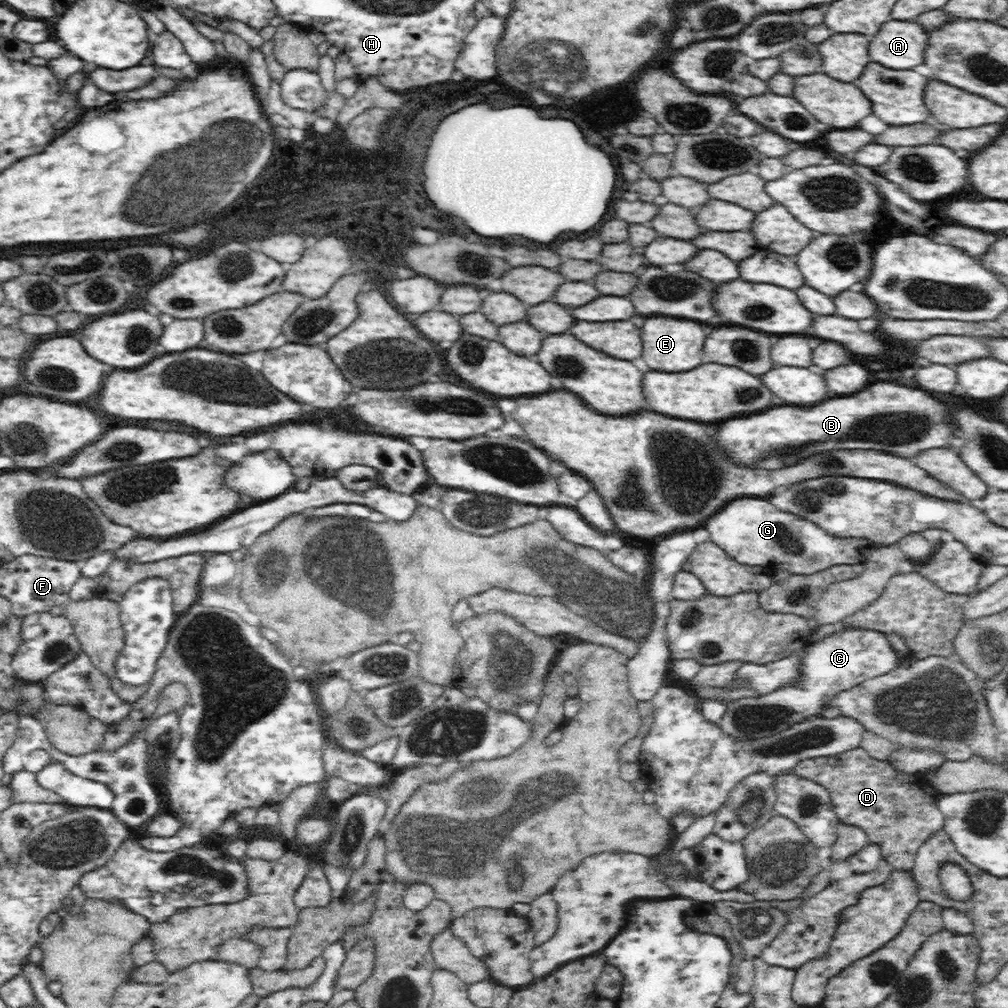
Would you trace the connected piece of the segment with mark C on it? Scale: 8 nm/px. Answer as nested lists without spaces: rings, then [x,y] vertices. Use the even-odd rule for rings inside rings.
[[[873,630],[837,631],[821,640],[808,642],[808,654],[802,666],[802,684],[786,686],[770,694],[733,700],[720,720],[722,732],[732,740],[758,740],[782,732],[785,728],[806,718],[821,714],[825,700],[837,692],[854,688],[865,680],[890,672],[898,667],[898,656],[884,634]]]

